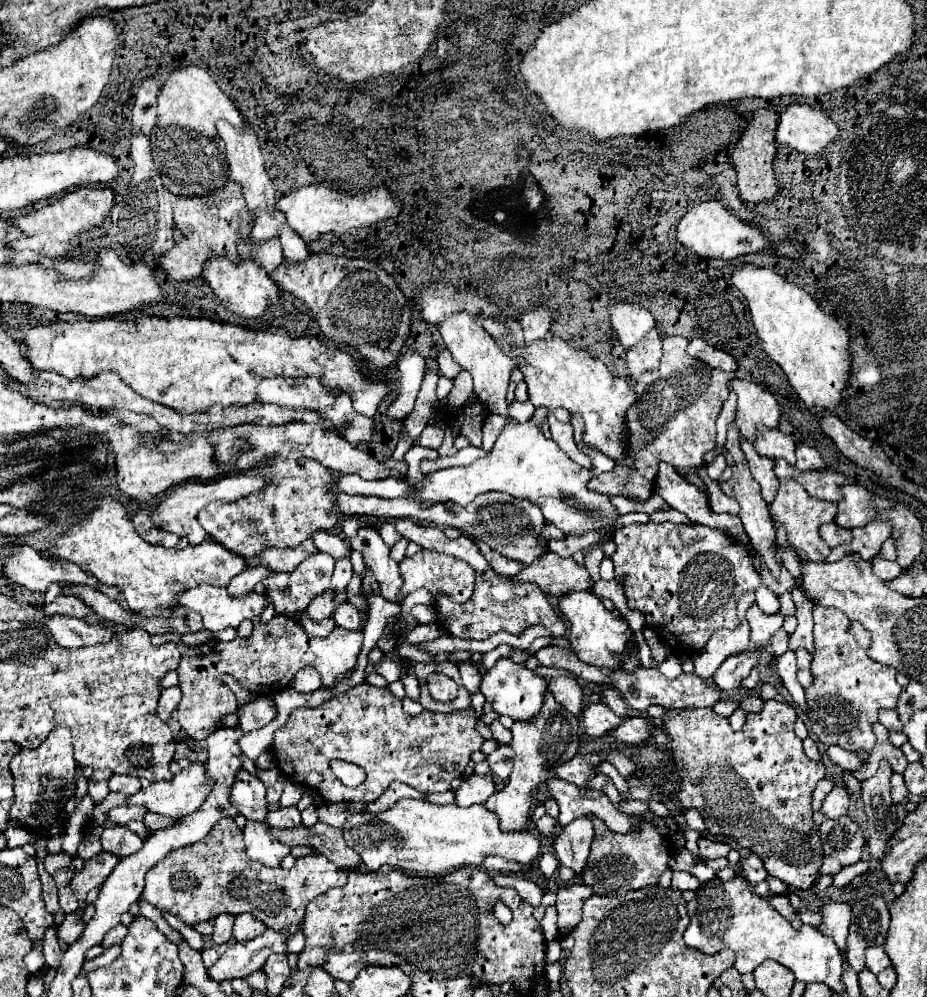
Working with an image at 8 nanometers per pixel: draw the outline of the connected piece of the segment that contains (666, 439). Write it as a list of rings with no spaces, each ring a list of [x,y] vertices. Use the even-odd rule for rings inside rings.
[[[682,336],[664,338],[664,356],[658,370],[646,372],[634,386],[636,402],[626,412],[628,450],[632,466],[616,464],[608,474],[590,478],[588,488],[606,496],[636,496],[648,500],[654,490],[658,464],[666,462],[674,468],[702,466],[702,456],[716,446],[716,418],[728,398],[730,372],[708,368],[702,360],[686,354],[688,340]]]

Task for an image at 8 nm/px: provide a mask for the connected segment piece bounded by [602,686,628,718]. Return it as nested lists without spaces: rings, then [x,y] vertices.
[[[602,686],[602,688],[604,688],[604,690],[602,690],[602,698],[604,698],[604,702],[608,704],[608,708],[610,708],[616,716],[628,718],[628,706],[626,706],[624,698],[622,698],[614,688],[610,688],[610,686]]]

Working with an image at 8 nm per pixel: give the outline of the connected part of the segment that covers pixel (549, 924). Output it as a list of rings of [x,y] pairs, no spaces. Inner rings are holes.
[[[548,906],[546,908],[546,916],[540,920],[542,924],[542,930],[544,930],[544,936],[548,940],[554,940],[558,936],[558,924],[556,924],[556,908],[554,906]]]

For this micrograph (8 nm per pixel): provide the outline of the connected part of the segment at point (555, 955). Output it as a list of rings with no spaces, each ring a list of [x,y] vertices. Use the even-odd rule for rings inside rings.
[[[557,940],[548,942],[546,945],[546,964],[553,964],[562,958],[562,948]]]

